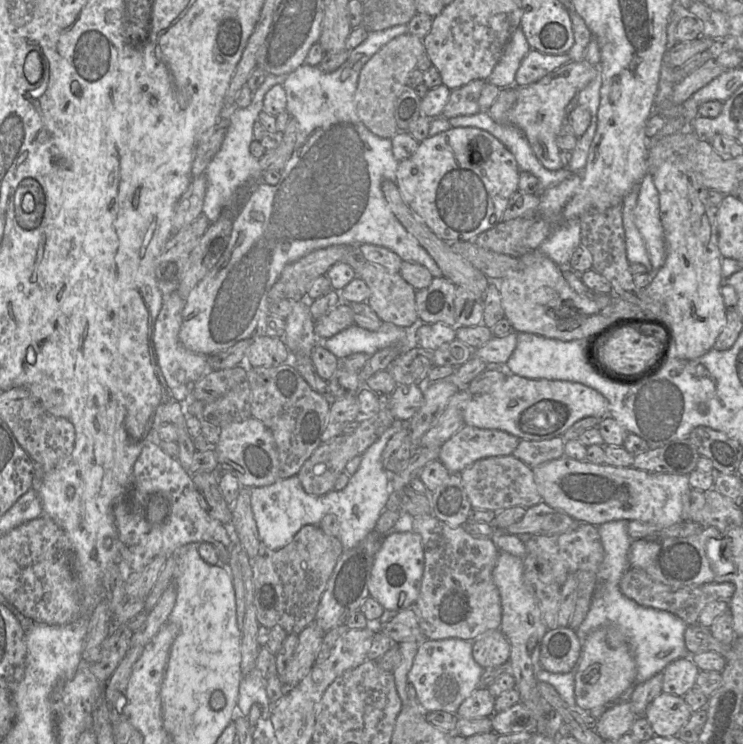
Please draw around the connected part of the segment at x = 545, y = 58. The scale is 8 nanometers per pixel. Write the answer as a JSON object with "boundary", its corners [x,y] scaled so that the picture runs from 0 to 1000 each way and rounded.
{"boundary":[[[715,66],[696,94],[692,114],[704,117],[723,110],[766,82],[764,71],[739,74]]]}

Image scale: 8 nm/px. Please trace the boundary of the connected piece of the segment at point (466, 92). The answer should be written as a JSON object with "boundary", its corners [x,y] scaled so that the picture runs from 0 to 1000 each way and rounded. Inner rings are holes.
{"boundary":[[[637,108],[627,114],[607,121],[594,156],[607,160],[615,156],[645,152],[647,149],[645,132],[654,110],[653,108]]]}

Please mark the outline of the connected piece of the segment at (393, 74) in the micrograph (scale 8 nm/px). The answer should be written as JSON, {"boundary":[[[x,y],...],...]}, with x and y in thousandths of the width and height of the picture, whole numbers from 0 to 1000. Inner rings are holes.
{"boundary":[[[552,44],[541,46],[518,59],[489,89],[478,124],[478,144],[490,168],[509,184],[528,187],[537,176],[532,161],[533,136],[571,71],[572,63],[565,51]]]}

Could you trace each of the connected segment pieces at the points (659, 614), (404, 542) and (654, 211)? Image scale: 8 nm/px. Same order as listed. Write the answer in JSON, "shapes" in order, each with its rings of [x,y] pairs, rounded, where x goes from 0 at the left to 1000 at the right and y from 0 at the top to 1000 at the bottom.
{"shapes":[[[[828,699],[802,707],[813,738],[813,751],[803,770],[805,790],[797,804],[794,819],[777,848],[782,859],[786,859],[803,844],[830,841],[843,856],[857,894],[853,918],[826,941],[789,956],[779,952],[775,945],[773,901],[766,905],[743,905],[728,899],[723,906],[724,915],[744,922],[767,952],[783,961],[790,958],[803,968],[825,950],[847,944],[859,921],[891,905],[899,892],[925,879],[921,853],[926,840],[917,831],[894,820],[861,815],[845,805],[834,793],[834,780],[848,763],[845,743],[852,726],[844,715],[845,702],[845,699]]],[[[548,702],[544,708],[518,719],[506,745],[498,780],[498,802],[507,806],[518,820],[540,821],[553,817],[561,808],[568,788],[572,749],[567,720],[555,714]]],[[[873,231],[860,246],[853,300],[867,321],[878,362],[886,363],[895,352],[896,328],[888,292],[887,261]]]]}

